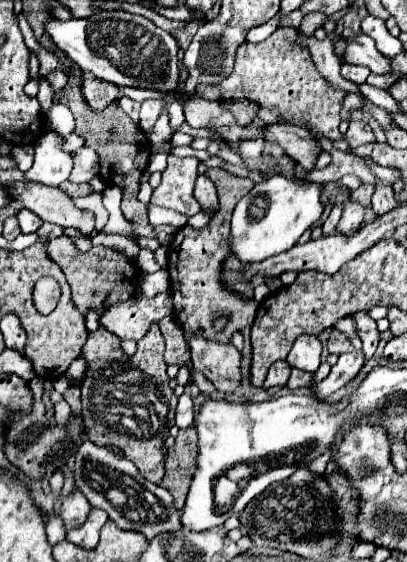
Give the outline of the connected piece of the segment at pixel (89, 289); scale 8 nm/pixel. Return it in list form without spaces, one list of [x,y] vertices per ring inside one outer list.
[[[62,236],[48,242],[48,254],[62,268],[72,288],[72,302],[82,314],[86,314],[90,308],[104,312],[106,306],[112,306],[114,302],[120,302],[120,300],[128,300],[136,288],[136,282],[138,282],[136,268],[130,264],[130,260],[126,260],[116,250],[94,246],[90,252],[82,254],[68,236]]]

